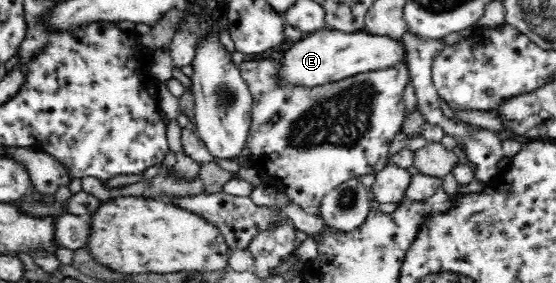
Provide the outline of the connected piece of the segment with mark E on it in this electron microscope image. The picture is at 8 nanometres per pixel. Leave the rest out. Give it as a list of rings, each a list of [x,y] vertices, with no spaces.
[[[334,29],[316,30],[305,34],[300,41],[293,43],[278,59],[278,73],[274,80],[279,87],[301,87],[302,89],[338,82],[360,73],[378,71],[394,67],[396,63],[407,59],[403,55],[404,46],[400,41],[389,37],[376,37],[363,30],[354,33],[342,33]]]

